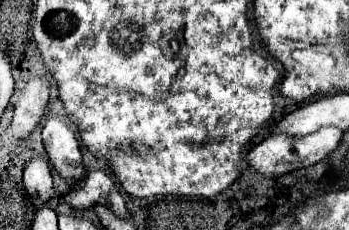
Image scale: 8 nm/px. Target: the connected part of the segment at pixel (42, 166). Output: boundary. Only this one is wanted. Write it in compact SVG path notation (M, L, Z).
M42 155L30 159L28 165L24 167L24 189L30 193L36 205L46 203L54 195L50 165Z

